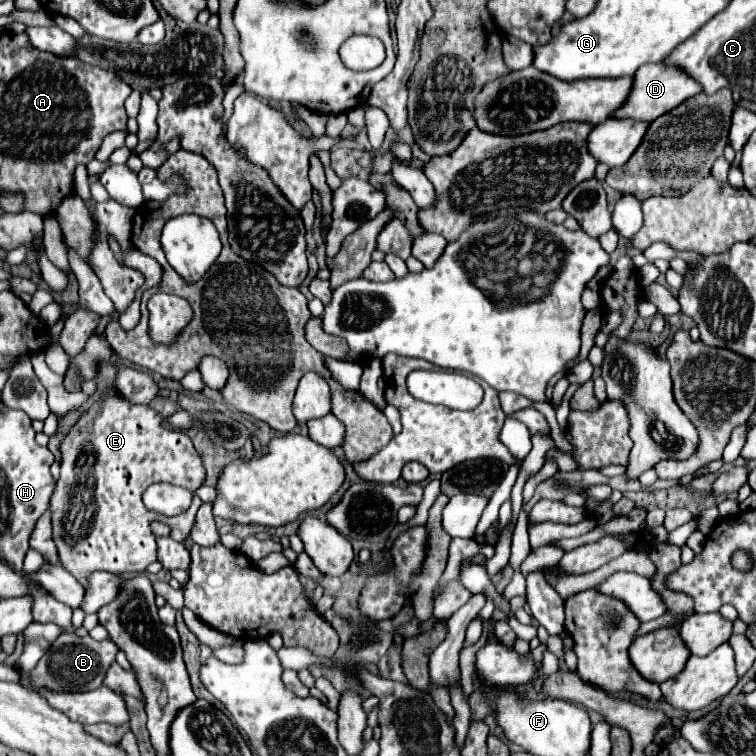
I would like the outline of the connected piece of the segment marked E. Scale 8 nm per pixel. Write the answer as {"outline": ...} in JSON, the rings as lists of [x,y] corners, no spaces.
{"outline":[[[114,389],[84,415],[76,427],[70,429],[62,443],[62,465],[60,479],[56,483],[50,513],[52,513],[52,529],[54,541],[60,553],[60,563],[76,575],[76,579],[86,585],[86,577],[92,571],[108,571],[108,573],[144,573],[150,563],[156,559],[156,539],[150,531],[150,521],[158,519],[172,527],[172,539],[182,541],[188,537],[196,509],[202,505],[198,497],[192,499],[188,511],[176,517],[166,517],[160,513],[152,513],[142,503],[142,493],[152,483],[170,483],[184,487],[188,491],[196,491],[204,483],[204,467],[200,455],[196,453],[190,437],[182,431],[162,429],[160,417],[148,405],[128,405]]]}

